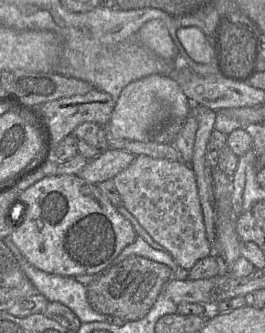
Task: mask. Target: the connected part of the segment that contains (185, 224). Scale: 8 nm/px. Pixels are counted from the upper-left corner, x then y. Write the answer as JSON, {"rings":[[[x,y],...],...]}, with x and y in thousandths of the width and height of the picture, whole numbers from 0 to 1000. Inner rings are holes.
{"rings":[[[521,465],[423,544],[460,601],[460,616],[517,658],[577,721],[645,766],[679,805],[717,811],[751,781],[792,766],[792,730],[777,709],[740,532],[713,492]]]}

